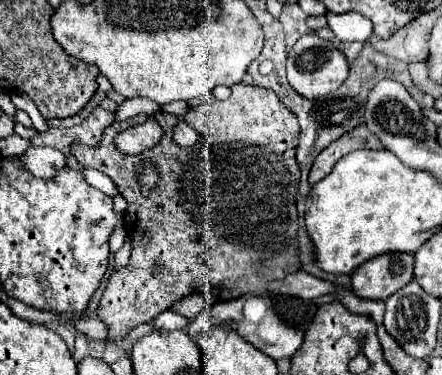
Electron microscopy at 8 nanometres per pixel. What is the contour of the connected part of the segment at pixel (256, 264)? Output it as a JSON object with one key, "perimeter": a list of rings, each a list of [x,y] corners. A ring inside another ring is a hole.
{"perimeter":[[[235,84],[231,86],[231,96],[223,102],[213,102],[213,104],[203,104],[203,106],[195,106],[191,110],[187,110],[187,114],[183,116],[183,122],[187,122],[189,126],[195,126],[195,130],[201,134],[201,142],[191,148],[191,150],[183,150],[179,146],[173,144],[171,140],[171,134],[173,134],[173,128],[177,126],[179,118],[173,116],[173,114],[167,114],[167,112],[157,112],[151,116],[155,122],[159,122],[159,126],[163,128],[163,138],[157,146],[145,150],[143,154],[139,156],[125,156],[125,154],[119,154],[115,148],[113,148],[113,138],[117,132],[121,130],[127,130],[131,126],[137,126],[137,124],[143,124],[149,120],[149,116],[145,114],[139,114],[139,116],[133,116],[125,122],[113,122],[111,126],[105,128],[103,132],[103,138],[99,142],[99,146],[95,148],[89,148],[89,146],[81,146],[81,144],[75,144],[73,146],[73,154],[77,156],[77,160],[85,166],[85,168],[95,168],[103,174],[107,174],[119,188],[119,192],[123,194],[123,198],[129,202],[127,210],[125,210],[125,232],[131,236],[133,240],[133,252],[131,252],[131,258],[129,258],[129,264],[119,268],[117,272],[111,274],[109,282],[107,282],[107,288],[105,288],[105,294],[101,298],[101,304],[97,308],[97,316],[99,320],[107,326],[107,342],[119,342],[119,340],[125,340],[125,336],[129,336],[129,332],[139,326],[139,324],[145,324],[145,322],[151,322],[153,318],[157,318],[161,312],[165,312],[167,308],[171,308],[175,302],[179,302],[181,298],[185,296],[191,296],[191,294],[209,294],[213,296],[215,302],[221,302],[221,300],[233,300],[237,296],[243,296],[243,294],[255,294],[255,296],[263,296],[263,294],[269,294],[269,284],[275,282],[275,280],[283,280],[287,274],[293,274],[297,270],[301,270],[301,262],[299,262],[299,256],[297,256],[297,208],[295,208],[295,194],[297,194],[297,184],[299,184],[299,166],[295,164],[295,148],[297,148],[297,136],[299,136],[299,124],[297,124],[297,118],[293,112],[289,112],[285,108],[285,104],[279,100],[279,96],[275,96],[273,90],[269,88],[261,88],[261,86],[253,86],[253,84]],[[137,164],[151,164],[155,166],[157,174],[159,174],[159,182],[151,188],[151,190],[145,190],[141,184],[139,184],[139,174],[135,170]],[[207,254],[207,262],[201,264],[201,256]]]}

